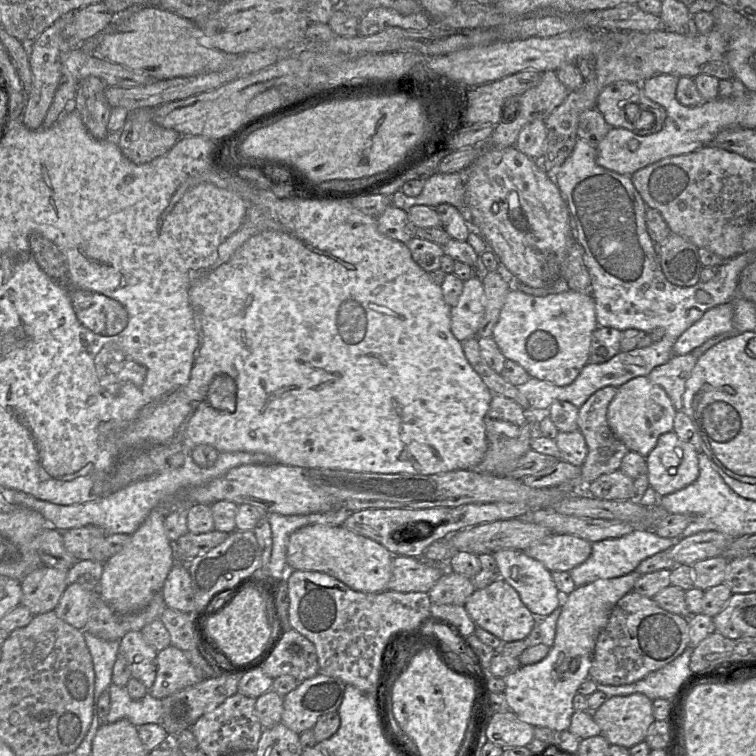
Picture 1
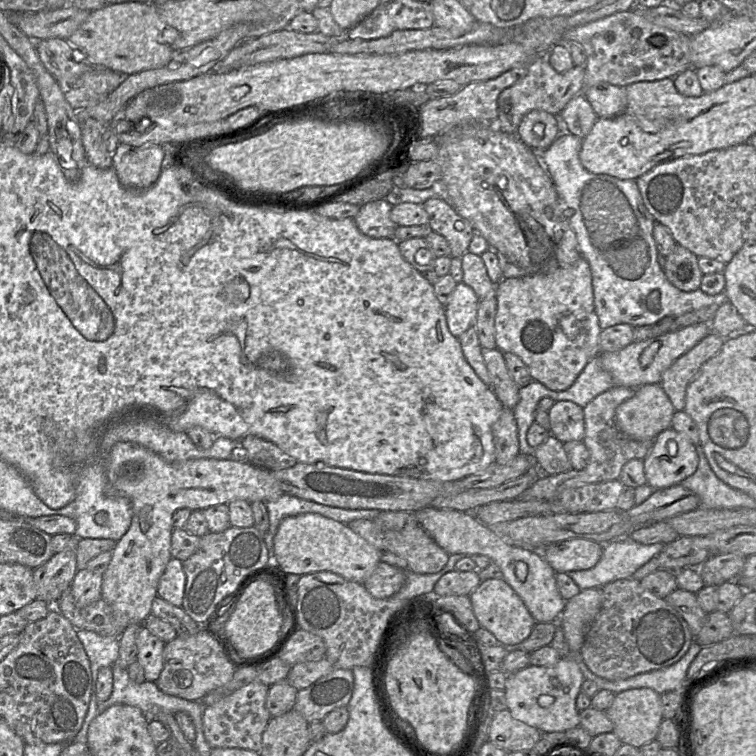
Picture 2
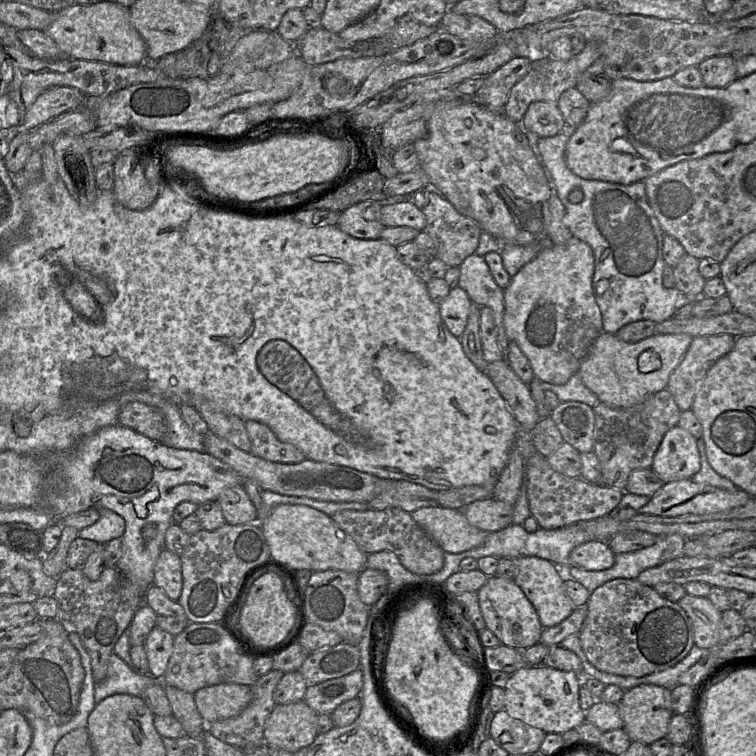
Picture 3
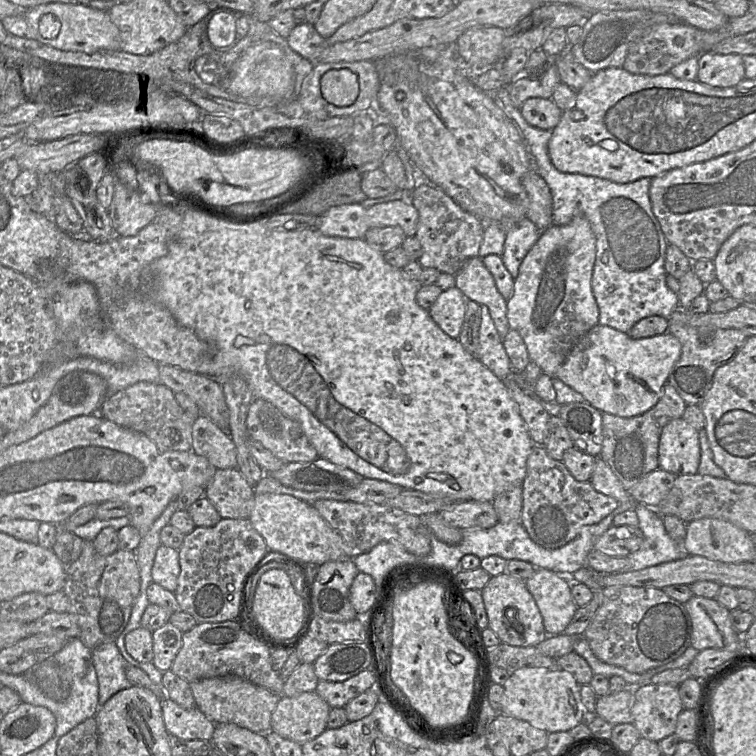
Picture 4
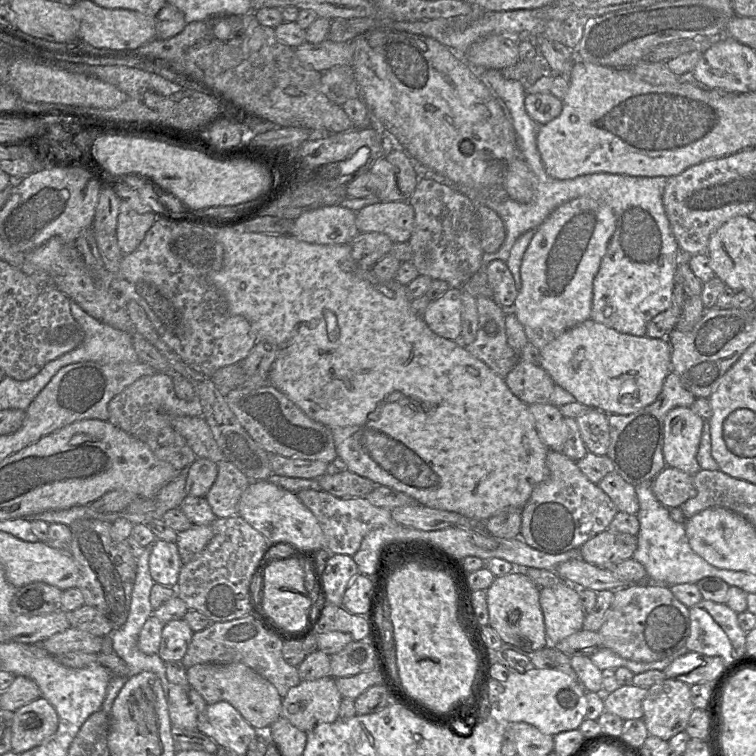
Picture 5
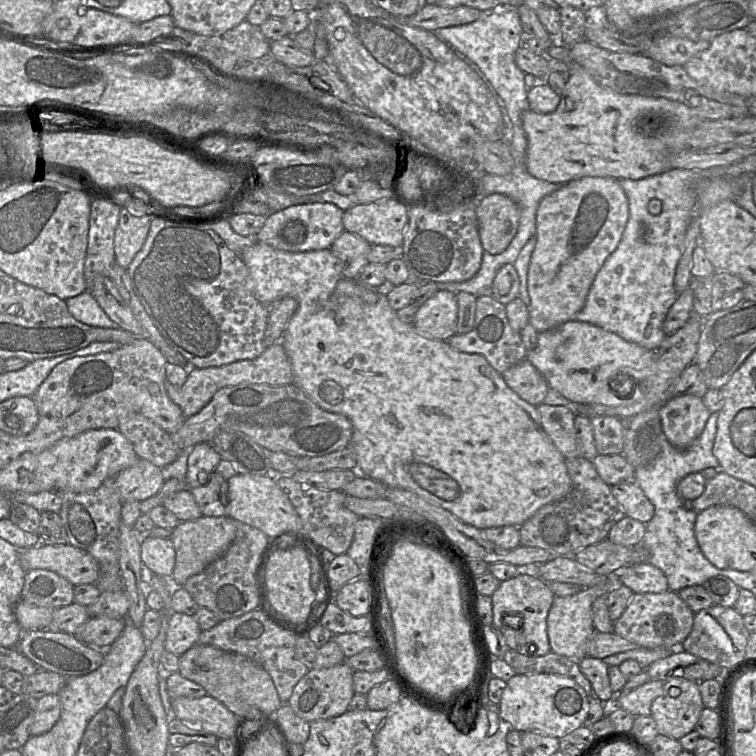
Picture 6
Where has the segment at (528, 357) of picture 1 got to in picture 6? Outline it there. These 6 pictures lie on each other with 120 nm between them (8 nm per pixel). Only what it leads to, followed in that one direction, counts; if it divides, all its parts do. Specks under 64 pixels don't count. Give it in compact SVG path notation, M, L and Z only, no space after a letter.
M610 177L573 180L540 201L536 212L536 245L530 259L527 279L529 323L537 332L560 326L574 319L582 310L596 274L621 241L628 217L628 198L618 180Z

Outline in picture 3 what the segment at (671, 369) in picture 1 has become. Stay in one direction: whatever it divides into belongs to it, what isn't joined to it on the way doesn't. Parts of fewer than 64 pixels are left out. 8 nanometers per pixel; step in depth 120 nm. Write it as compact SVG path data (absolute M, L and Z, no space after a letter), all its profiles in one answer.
M731 334L693 337L667 385L681 411L691 409L695 394L708 370L732 350L735 340Z

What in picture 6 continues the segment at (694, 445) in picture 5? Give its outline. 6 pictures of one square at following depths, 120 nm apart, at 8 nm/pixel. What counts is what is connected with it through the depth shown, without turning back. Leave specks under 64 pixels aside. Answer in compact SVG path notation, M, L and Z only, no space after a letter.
M679 395L664 403L659 415L667 440L674 447L685 449L703 432L711 412L701 398Z

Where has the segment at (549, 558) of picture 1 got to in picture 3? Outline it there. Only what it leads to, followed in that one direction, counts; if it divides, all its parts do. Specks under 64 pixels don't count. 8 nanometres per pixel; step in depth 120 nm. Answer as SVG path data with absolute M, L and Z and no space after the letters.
M595 539L575 548L570 554L570 564L590 571L602 571L614 565L615 555L607 541Z

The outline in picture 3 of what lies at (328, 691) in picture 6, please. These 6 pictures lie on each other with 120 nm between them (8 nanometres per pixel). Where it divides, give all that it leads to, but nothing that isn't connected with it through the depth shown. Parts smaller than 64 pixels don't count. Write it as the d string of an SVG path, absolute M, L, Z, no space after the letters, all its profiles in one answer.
M304 700L276 704L264 726L266 747L277 747L296 753L310 745L318 735L318 716Z

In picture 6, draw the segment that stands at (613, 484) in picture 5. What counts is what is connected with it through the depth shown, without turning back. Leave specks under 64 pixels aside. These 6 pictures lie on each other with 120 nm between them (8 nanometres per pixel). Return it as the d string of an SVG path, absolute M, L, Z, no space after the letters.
M621 483L612 485L611 490L627 516L643 523L653 518L655 507L638 485Z

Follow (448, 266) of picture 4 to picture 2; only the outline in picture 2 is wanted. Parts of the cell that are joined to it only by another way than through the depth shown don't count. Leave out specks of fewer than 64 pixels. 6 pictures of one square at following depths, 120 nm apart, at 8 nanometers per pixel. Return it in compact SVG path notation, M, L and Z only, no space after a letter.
M430 198L422 204L426 210L432 231L442 235L448 242L452 258L461 258L472 240L475 230L471 223L459 215L443 198Z

